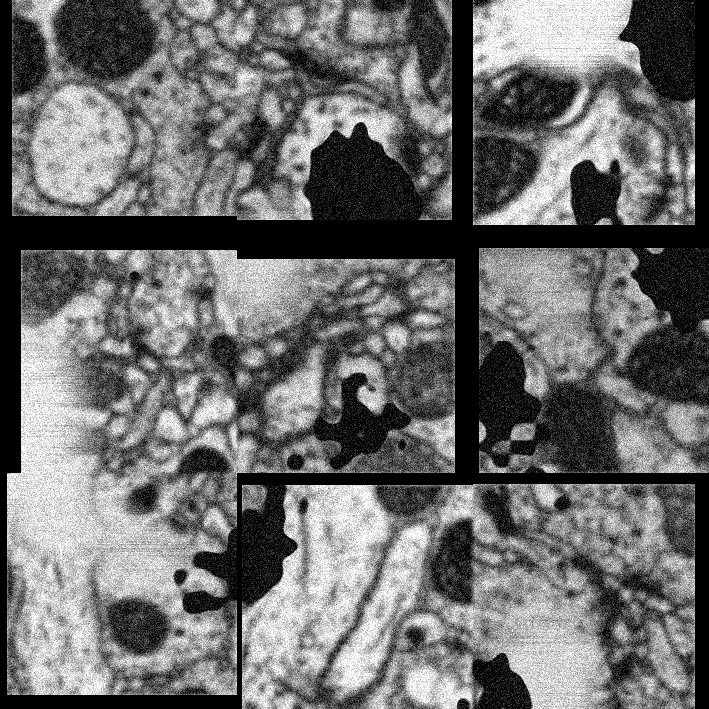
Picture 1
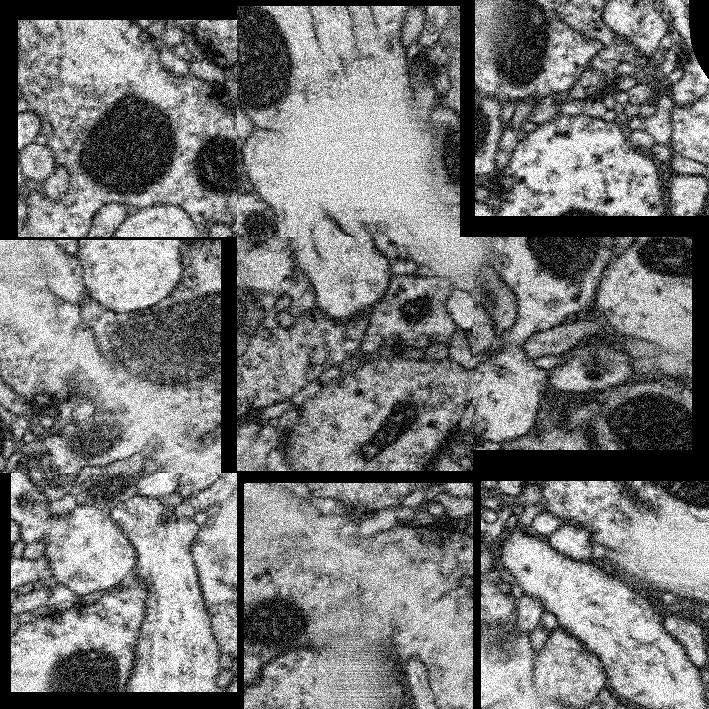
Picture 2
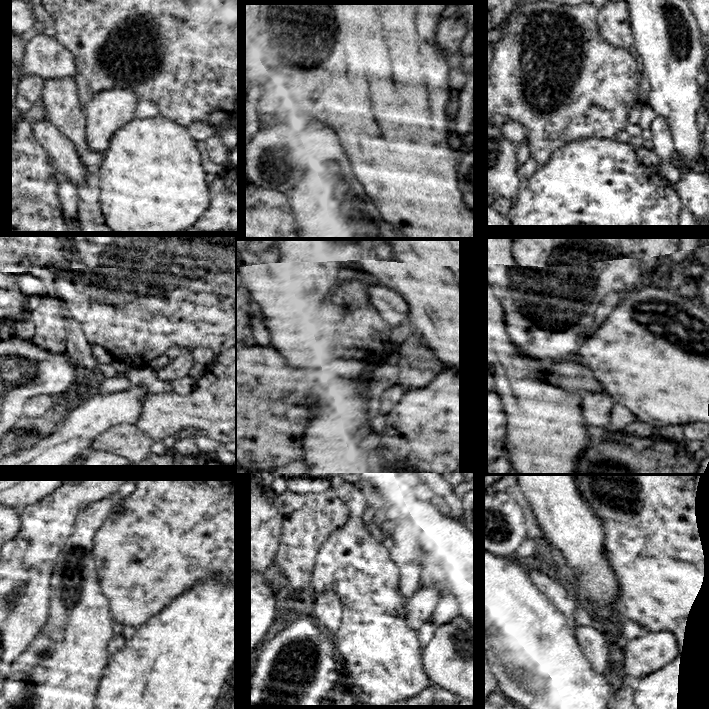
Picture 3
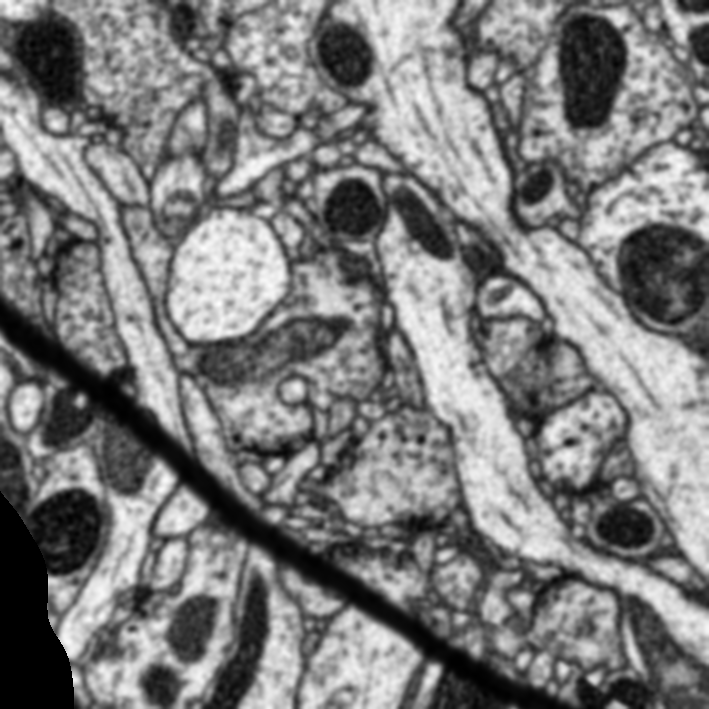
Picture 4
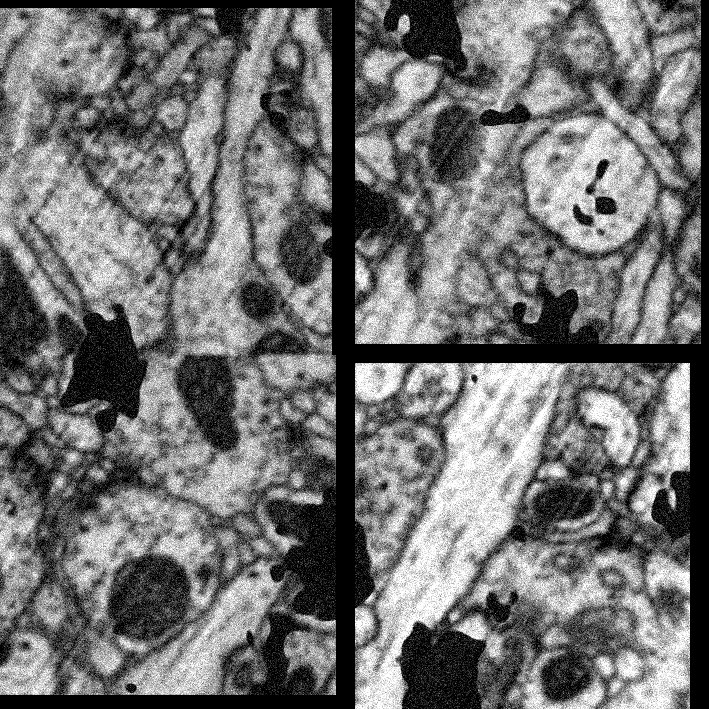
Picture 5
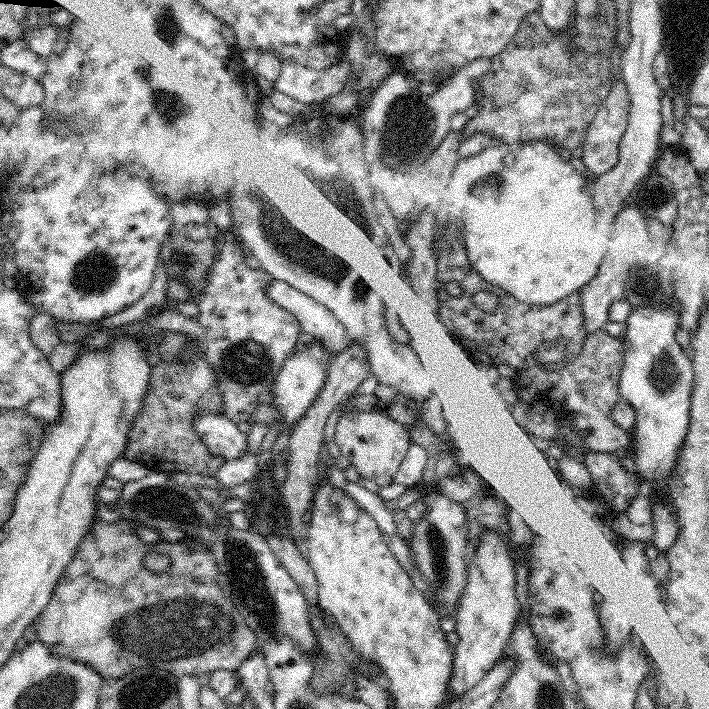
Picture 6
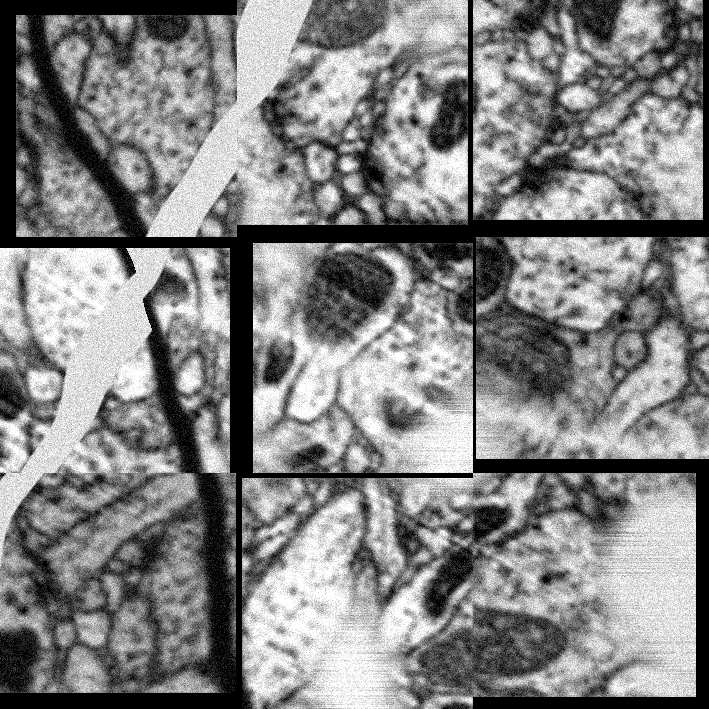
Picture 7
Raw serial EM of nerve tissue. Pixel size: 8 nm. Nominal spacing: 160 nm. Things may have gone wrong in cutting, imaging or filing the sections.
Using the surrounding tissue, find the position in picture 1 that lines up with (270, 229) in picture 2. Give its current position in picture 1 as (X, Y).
(405, 639)

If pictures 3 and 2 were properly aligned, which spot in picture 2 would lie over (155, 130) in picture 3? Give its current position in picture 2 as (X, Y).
(161, 225)

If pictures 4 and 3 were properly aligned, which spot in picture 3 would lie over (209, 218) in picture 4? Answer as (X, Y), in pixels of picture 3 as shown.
(145, 129)

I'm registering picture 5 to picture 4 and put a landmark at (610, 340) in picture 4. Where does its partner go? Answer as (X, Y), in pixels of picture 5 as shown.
(205, 655)

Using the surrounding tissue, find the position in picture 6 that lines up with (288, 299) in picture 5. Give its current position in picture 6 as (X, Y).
(579, 685)

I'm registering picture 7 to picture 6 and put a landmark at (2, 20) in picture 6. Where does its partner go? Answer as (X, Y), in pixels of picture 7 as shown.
(606, 25)

